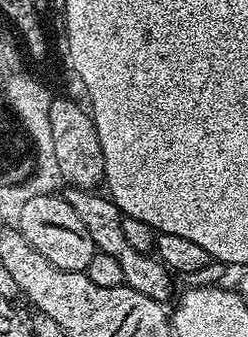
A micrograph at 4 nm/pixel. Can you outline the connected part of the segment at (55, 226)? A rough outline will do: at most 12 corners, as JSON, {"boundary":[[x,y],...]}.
{"boundary":[[31,197],[17,229],[64,270],[88,271],[95,247],[75,208]]}

